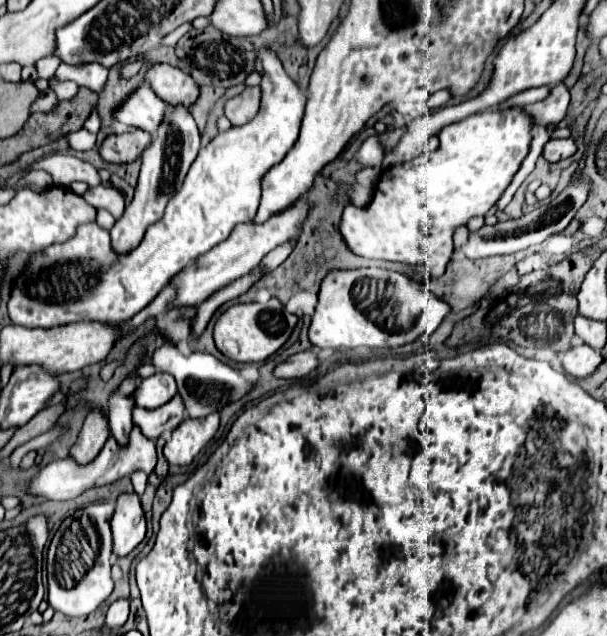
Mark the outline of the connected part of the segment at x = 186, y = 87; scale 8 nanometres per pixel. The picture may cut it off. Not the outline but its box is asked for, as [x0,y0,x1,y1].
[147,64,201,108]

